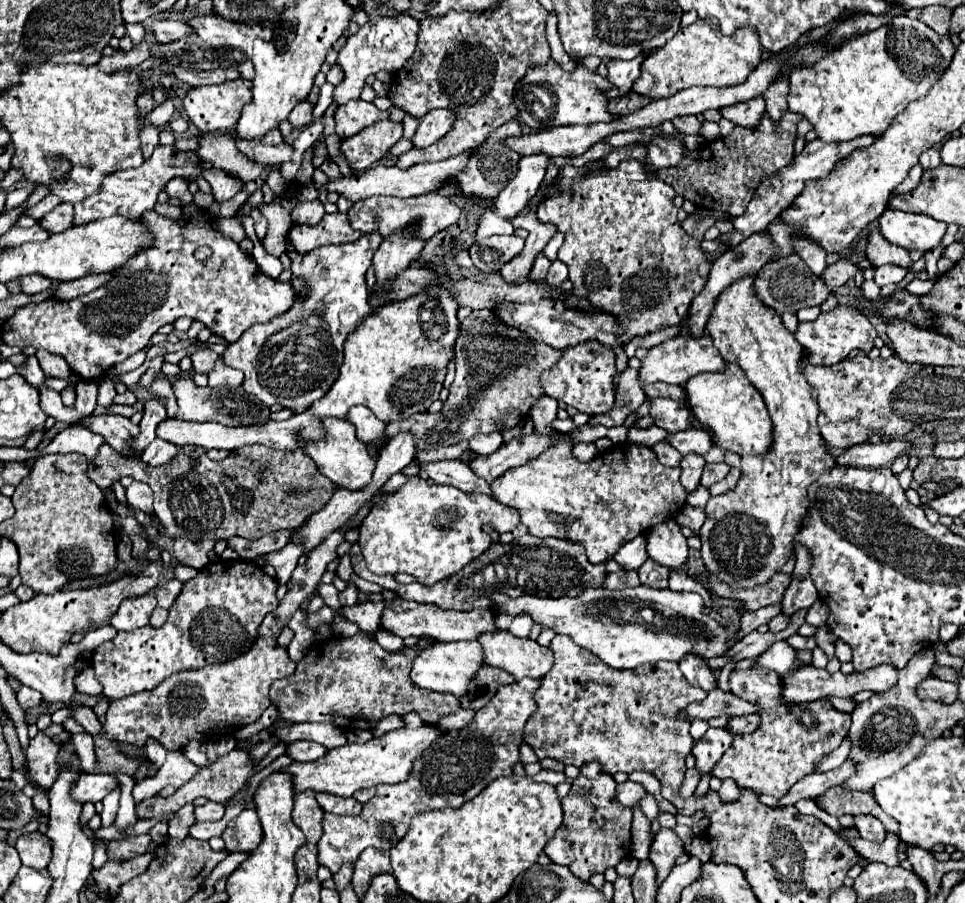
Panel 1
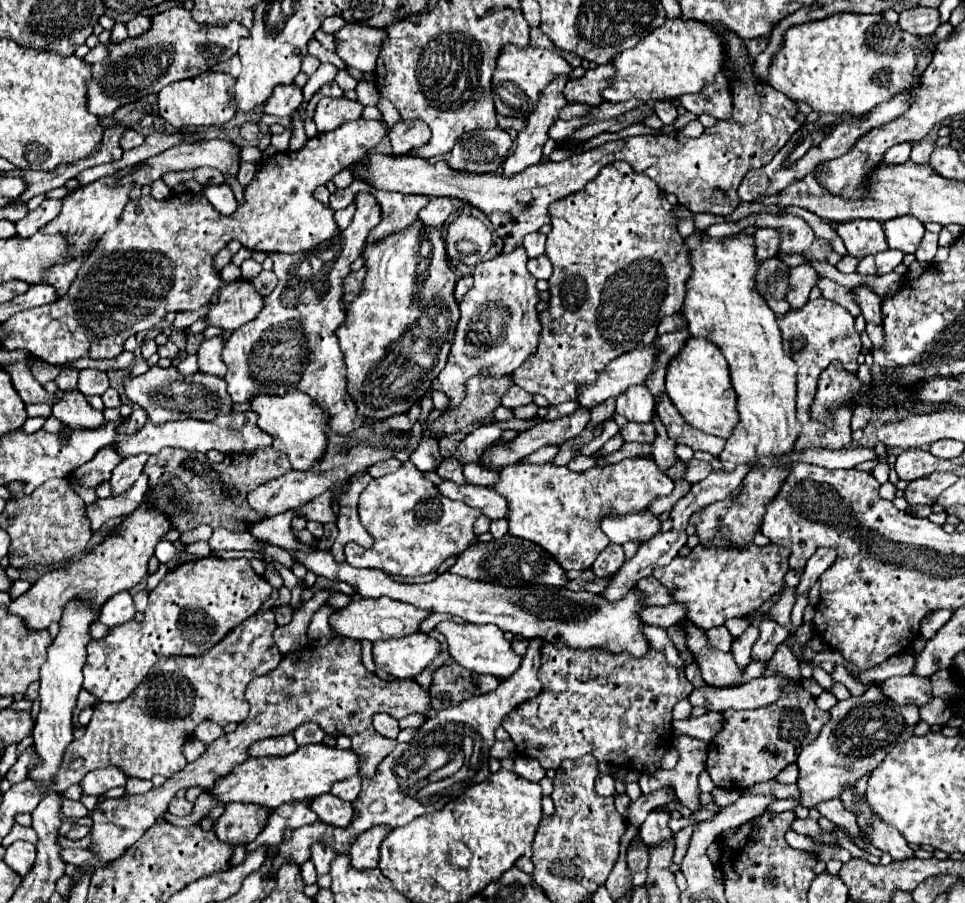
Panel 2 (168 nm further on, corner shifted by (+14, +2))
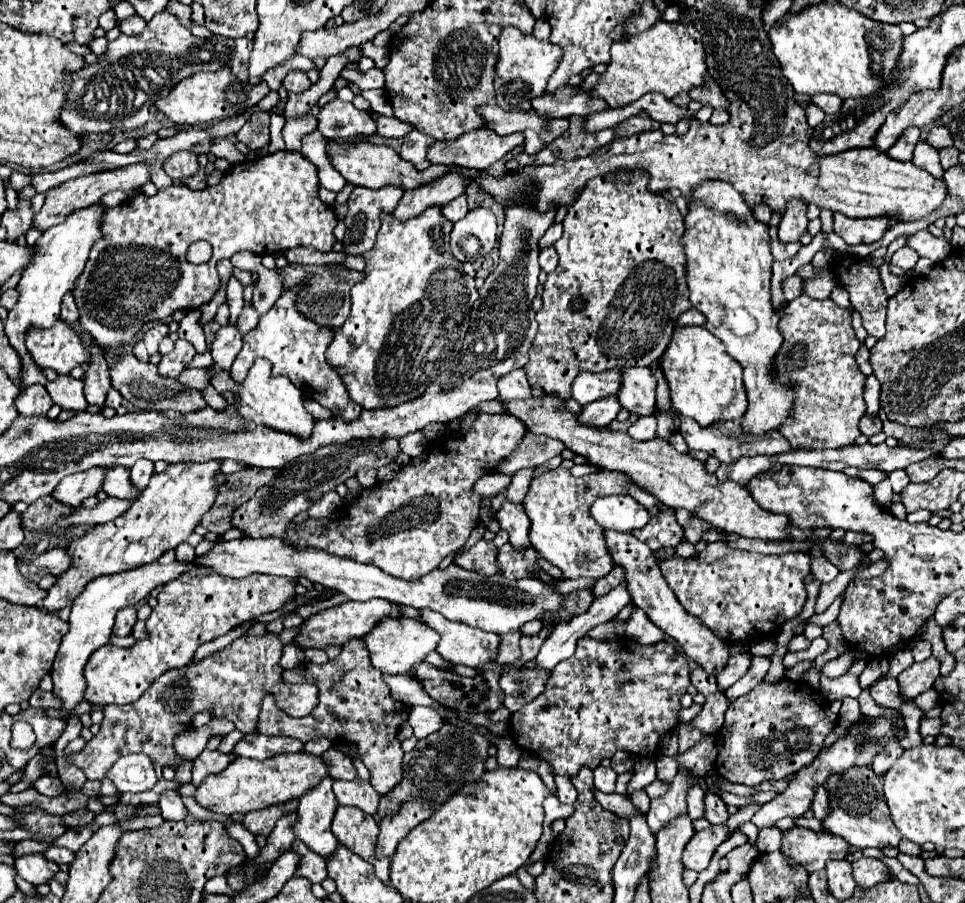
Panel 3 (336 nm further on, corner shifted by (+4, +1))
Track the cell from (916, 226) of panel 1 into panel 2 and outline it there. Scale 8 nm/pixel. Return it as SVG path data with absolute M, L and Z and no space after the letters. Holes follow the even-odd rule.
M906 215L906 217L896 217L884 223L884 233L888 239L890 249L900 249L904 253L916 253L922 237L924 237L924 225Z

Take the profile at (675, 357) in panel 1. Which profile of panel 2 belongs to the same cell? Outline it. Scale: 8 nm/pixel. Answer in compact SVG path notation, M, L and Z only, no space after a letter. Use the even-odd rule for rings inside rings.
M636 347L634 351L610 361L590 387L578 387L578 403L586 409L594 409L610 397L618 397L630 385L644 385L648 373L654 367L656 347Z

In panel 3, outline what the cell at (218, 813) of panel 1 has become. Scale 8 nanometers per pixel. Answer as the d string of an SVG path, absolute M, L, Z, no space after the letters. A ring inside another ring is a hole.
M166 790L162 796L160 796L160 808L162 808L162 816L166 820L184 820L188 816L188 810L180 798L178 792L174 790Z

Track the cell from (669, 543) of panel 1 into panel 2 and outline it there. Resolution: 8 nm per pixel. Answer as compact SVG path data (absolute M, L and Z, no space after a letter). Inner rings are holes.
M650 511L628 513L628 515L608 513L600 519L600 529L606 533L610 541L618 545L626 541L646 543L660 531L660 521Z

